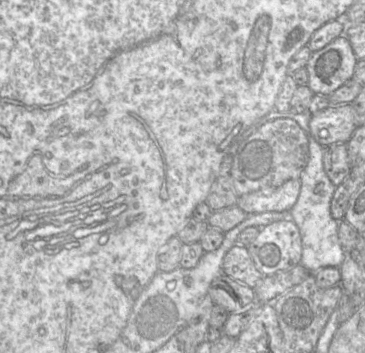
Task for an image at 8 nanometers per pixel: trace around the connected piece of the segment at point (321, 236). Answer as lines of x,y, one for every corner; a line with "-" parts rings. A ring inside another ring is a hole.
293,112
294,121
304,130
308,140
309,158
300,174
300,192
297,201
289,210
289,218
299,228
302,241
302,256
300,265
311,273
317,272
325,267
340,267
345,251
342,248
338,237
339,221
331,215
330,204
336,186
328,178
323,166
323,146
312,136
310,130
310,114

